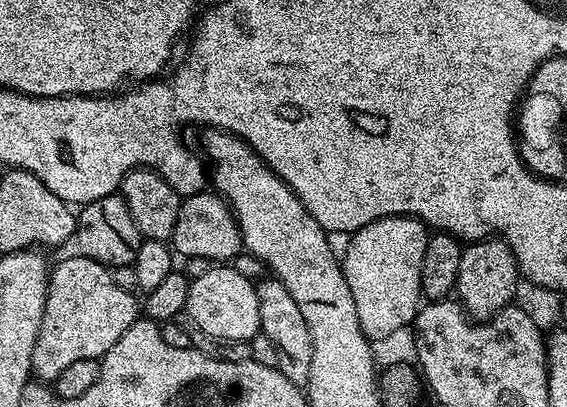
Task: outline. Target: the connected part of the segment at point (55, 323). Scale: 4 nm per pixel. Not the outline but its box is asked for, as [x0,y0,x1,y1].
[32,253,142,381]

